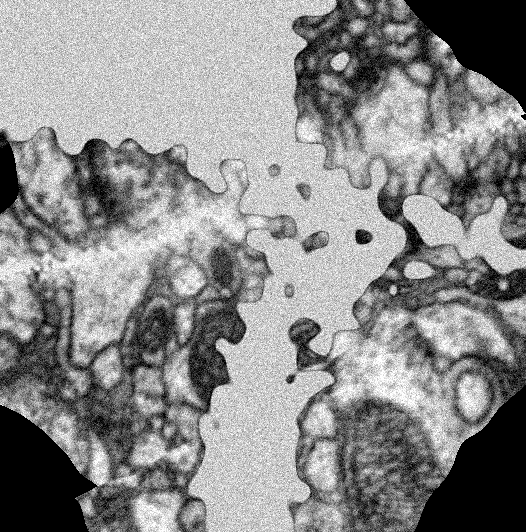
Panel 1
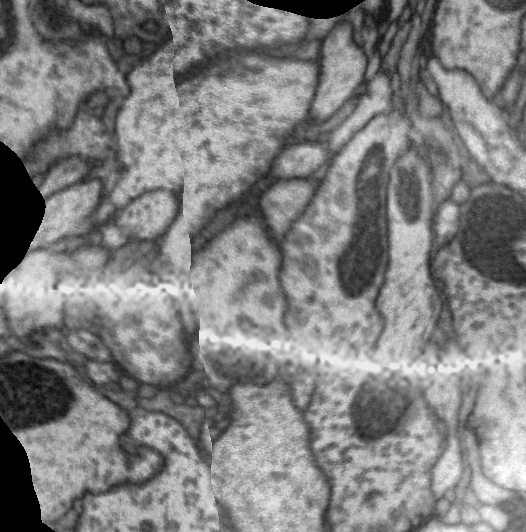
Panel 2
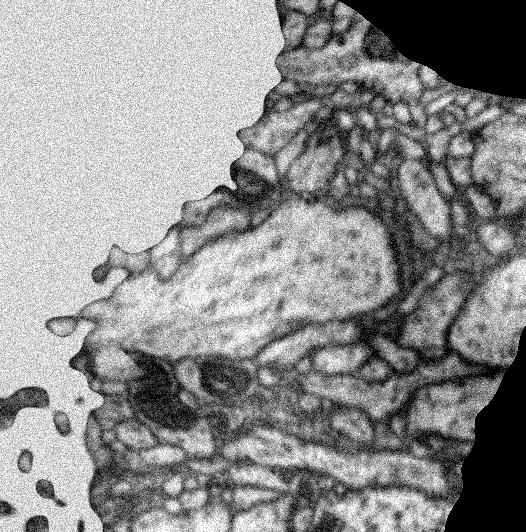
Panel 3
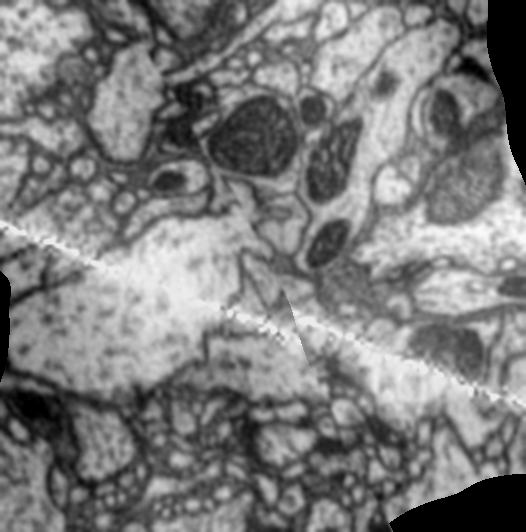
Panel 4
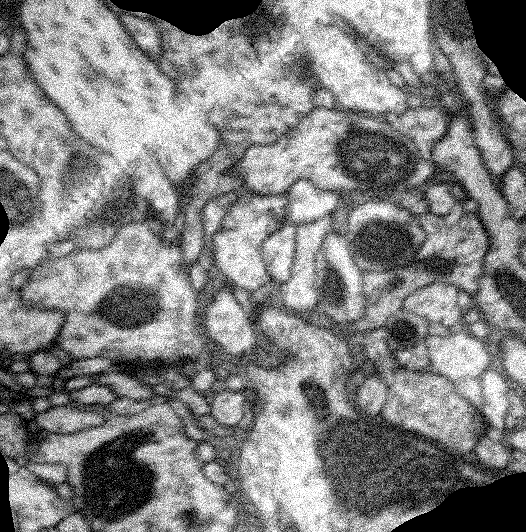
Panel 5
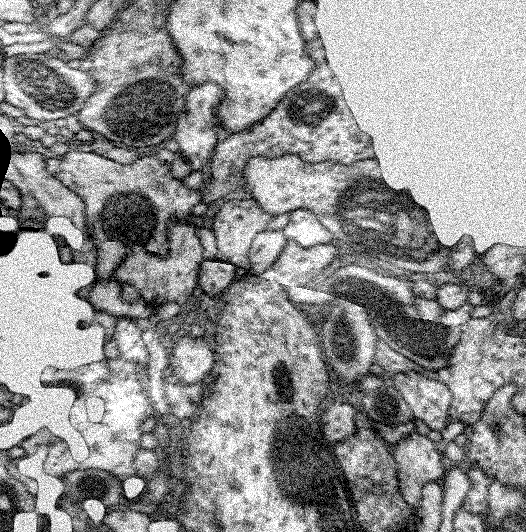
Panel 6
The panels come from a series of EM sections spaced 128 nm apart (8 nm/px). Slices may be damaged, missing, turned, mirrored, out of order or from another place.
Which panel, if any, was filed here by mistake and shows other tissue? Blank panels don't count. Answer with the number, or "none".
2

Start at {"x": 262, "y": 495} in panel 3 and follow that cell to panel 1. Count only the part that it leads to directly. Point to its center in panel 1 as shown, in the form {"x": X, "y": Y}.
{"x": 107, "y": 368}

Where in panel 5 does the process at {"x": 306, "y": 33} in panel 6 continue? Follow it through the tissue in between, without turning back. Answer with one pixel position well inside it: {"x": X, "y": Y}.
{"x": 143, "y": 33}

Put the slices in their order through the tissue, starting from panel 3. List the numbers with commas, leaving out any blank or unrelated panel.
3, 4, 1, 5, 6

